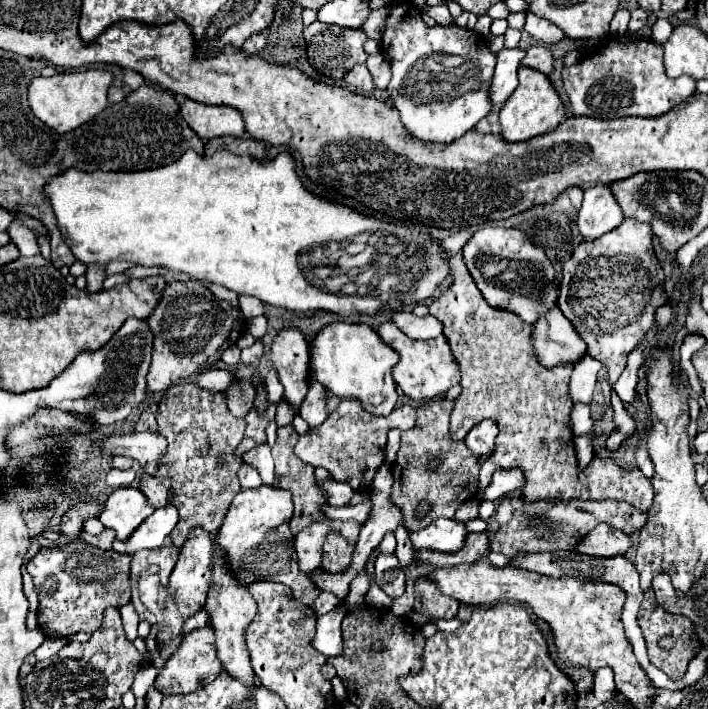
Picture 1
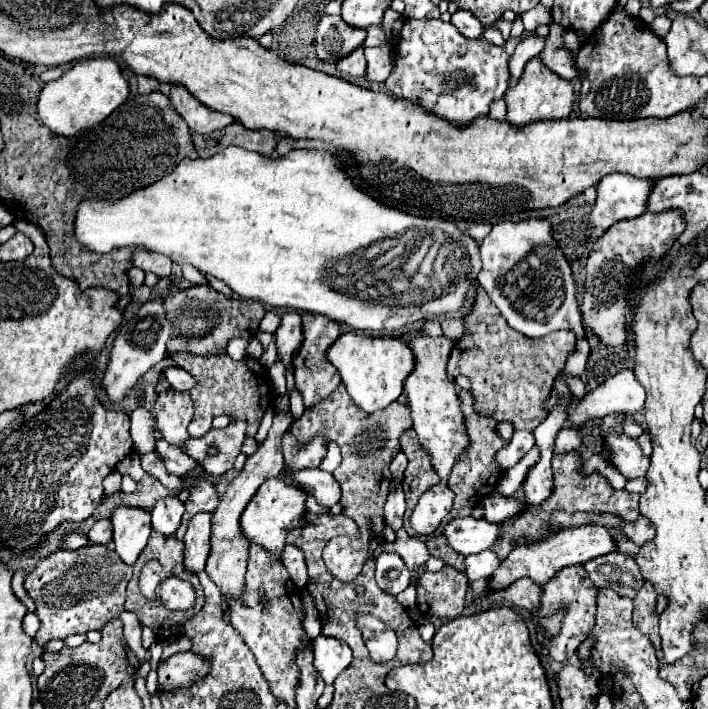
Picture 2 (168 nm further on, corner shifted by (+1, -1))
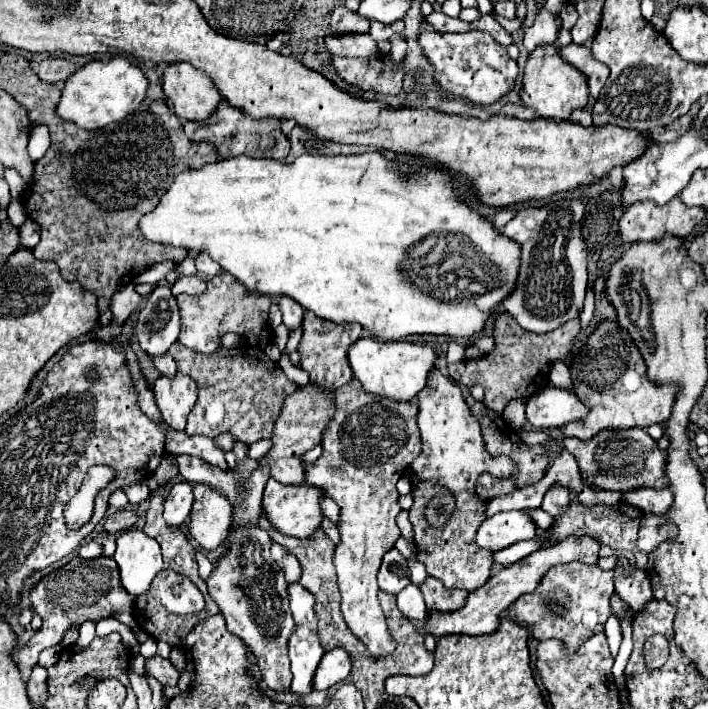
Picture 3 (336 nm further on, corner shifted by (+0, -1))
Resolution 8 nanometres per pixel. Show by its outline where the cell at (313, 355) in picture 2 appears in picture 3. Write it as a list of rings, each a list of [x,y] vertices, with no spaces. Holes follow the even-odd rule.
[[[305,311],[303,319],[303,339],[299,343],[299,355],[301,355],[301,369],[305,369],[311,375],[311,381],[321,385],[323,389],[339,389],[341,385],[349,383],[353,379],[353,369],[347,359],[349,347],[361,337],[363,327],[357,323],[347,325],[335,325],[327,319],[321,319],[309,311]]]

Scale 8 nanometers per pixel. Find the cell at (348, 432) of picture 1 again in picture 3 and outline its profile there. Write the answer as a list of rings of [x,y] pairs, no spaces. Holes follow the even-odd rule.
[[[357,379],[349,381],[347,385],[339,387],[335,391],[335,417],[329,421],[329,427],[323,435],[323,453],[315,461],[315,465],[303,465],[305,479],[309,485],[323,487],[331,499],[341,509],[341,545],[335,549],[335,567],[339,575],[339,593],[341,593],[341,613],[347,623],[347,627],[353,631],[353,635],[365,643],[367,651],[373,657],[387,657],[393,653],[395,639],[387,631],[385,615],[381,611],[377,593],[377,573],[381,567],[383,555],[393,549],[395,541],[401,537],[401,531],[395,523],[395,517],[399,515],[401,507],[397,503],[397,479],[401,473],[413,463],[413,459],[421,453],[421,439],[419,439],[419,427],[417,427],[417,405],[415,403],[397,403],[389,401],[387,397],[371,395],[367,393]]]

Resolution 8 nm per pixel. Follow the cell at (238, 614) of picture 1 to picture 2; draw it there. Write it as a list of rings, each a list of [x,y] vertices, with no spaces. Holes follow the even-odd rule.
[[[276,413],[274,423],[268,431],[266,441],[258,447],[254,455],[248,457],[244,469],[238,473],[238,477],[228,485],[218,509],[212,515],[212,537],[210,537],[210,555],[206,561],[206,573],[208,577],[220,587],[224,607],[222,613],[228,615],[228,599],[242,599],[244,597],[244,575],[246,575],[246,565],[248,565],[248,547],[250,543],[240,535],[240,511],[248,505],[248,499],[256,493],[256,489],[270,477],[278,477],[282,471],[282,451],[280,451],[280,437],[284,431],[288,431],[292,425],[292,415],[290,413]]]

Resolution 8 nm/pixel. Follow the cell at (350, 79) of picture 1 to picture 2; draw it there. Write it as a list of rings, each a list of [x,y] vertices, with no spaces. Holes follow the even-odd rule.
[[[362,47],[352,51],[352,55],[344,57],[338,63],[338,71],[348,75],[348,77],[364,77],[366,75],[366,59],[364,59],[364,53],[362,53]]]

